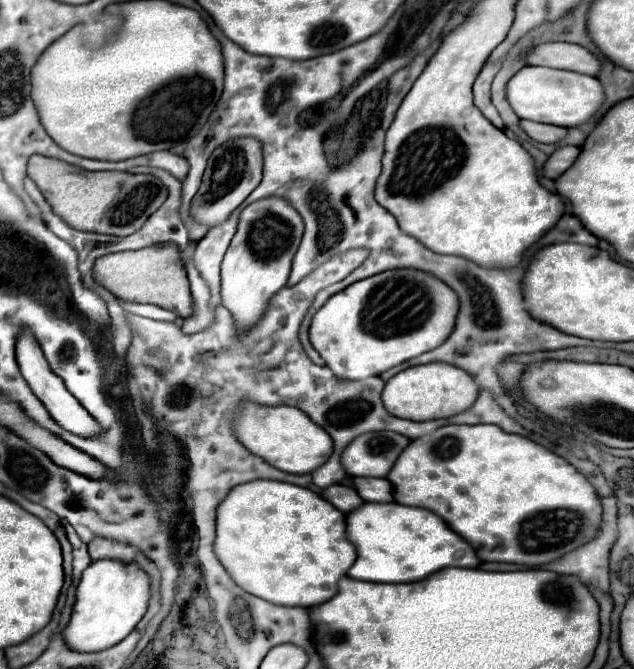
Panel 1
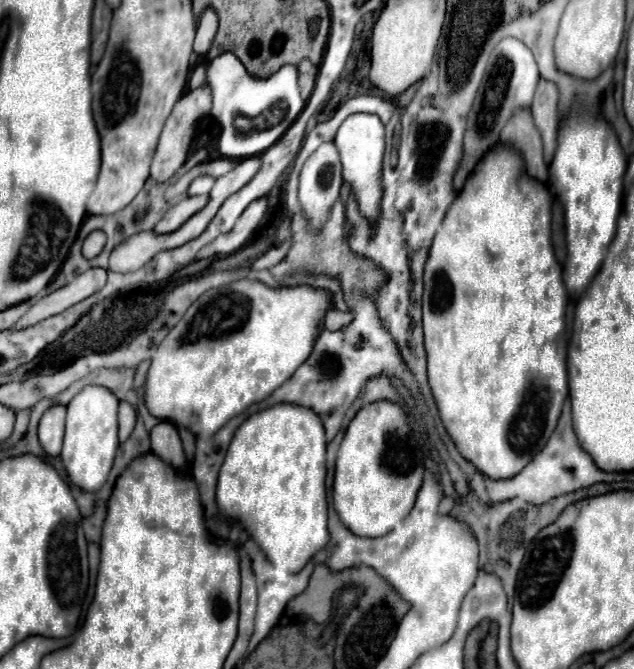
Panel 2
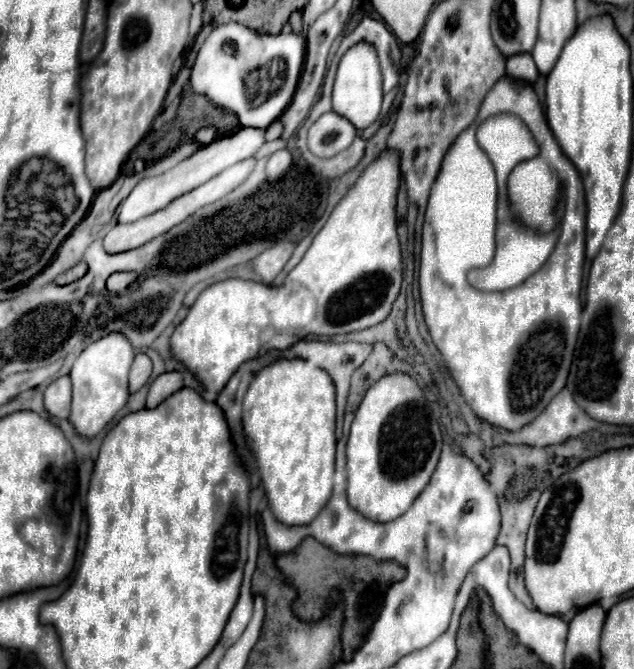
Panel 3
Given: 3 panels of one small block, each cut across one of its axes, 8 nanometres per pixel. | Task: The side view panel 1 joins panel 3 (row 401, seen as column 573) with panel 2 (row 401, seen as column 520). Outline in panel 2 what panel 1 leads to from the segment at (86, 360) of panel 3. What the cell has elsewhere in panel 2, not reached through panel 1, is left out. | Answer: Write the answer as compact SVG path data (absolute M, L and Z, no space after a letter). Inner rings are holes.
M104 386L82 388L66 406L66 434L62 444L62 464L72 484L96 492L106 484L118 450L118 398Z

